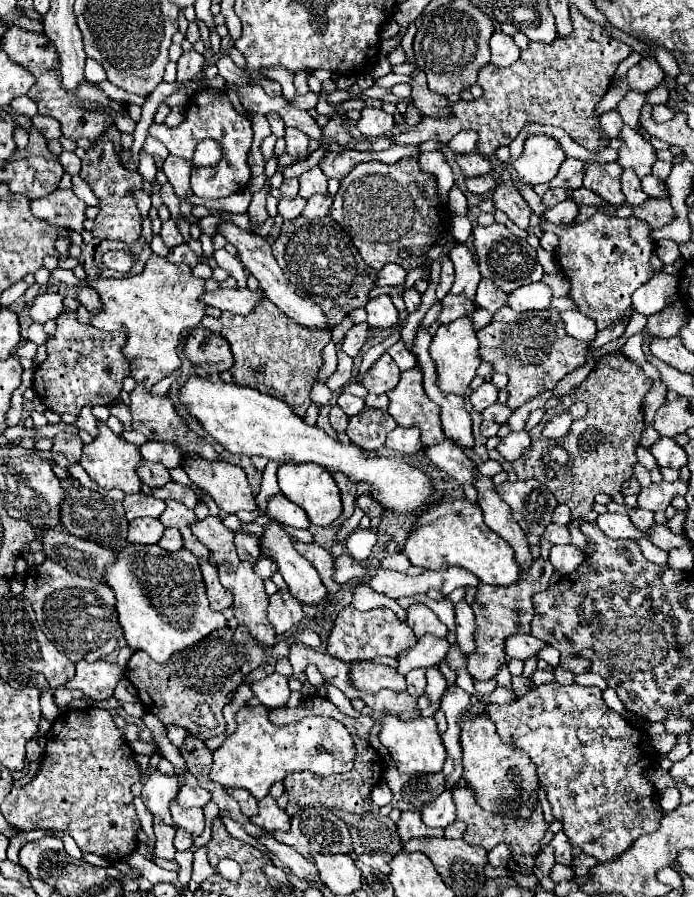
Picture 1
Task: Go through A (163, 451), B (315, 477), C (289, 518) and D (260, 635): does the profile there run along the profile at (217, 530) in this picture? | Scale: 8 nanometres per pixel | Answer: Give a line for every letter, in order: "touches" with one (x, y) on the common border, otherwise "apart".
A: apart
B: apart
C: apart
D: touches (229, 571)

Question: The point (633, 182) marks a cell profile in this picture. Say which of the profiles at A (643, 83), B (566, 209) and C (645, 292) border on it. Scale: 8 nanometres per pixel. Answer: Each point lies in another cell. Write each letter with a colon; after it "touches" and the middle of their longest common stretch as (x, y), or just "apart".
A: apart
B: apart
C: apart

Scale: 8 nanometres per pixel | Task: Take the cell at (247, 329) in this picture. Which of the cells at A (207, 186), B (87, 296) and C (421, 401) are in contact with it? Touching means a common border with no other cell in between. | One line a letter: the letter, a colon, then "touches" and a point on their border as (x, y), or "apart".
A: apart
B: apart
C: apart

